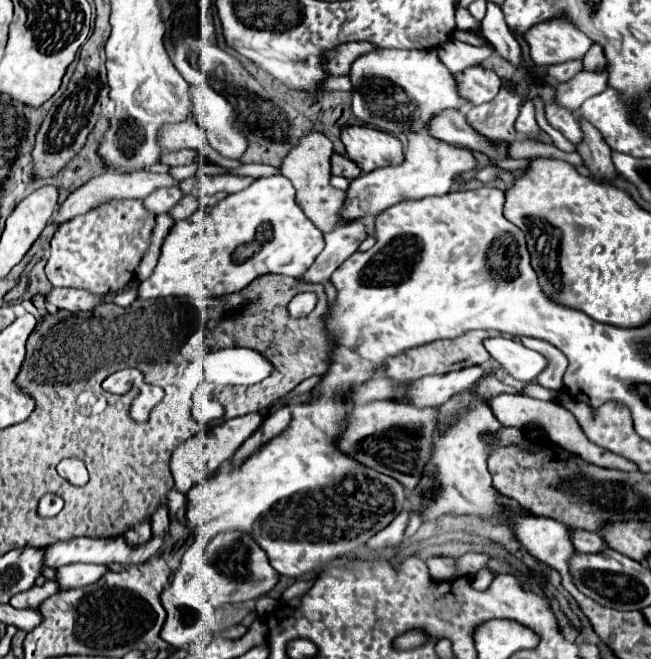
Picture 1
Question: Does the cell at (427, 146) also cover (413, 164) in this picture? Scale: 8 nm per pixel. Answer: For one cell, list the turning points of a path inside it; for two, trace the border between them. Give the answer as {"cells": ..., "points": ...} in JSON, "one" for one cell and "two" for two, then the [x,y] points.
{"cells":"one","points":[[421,155]]}

